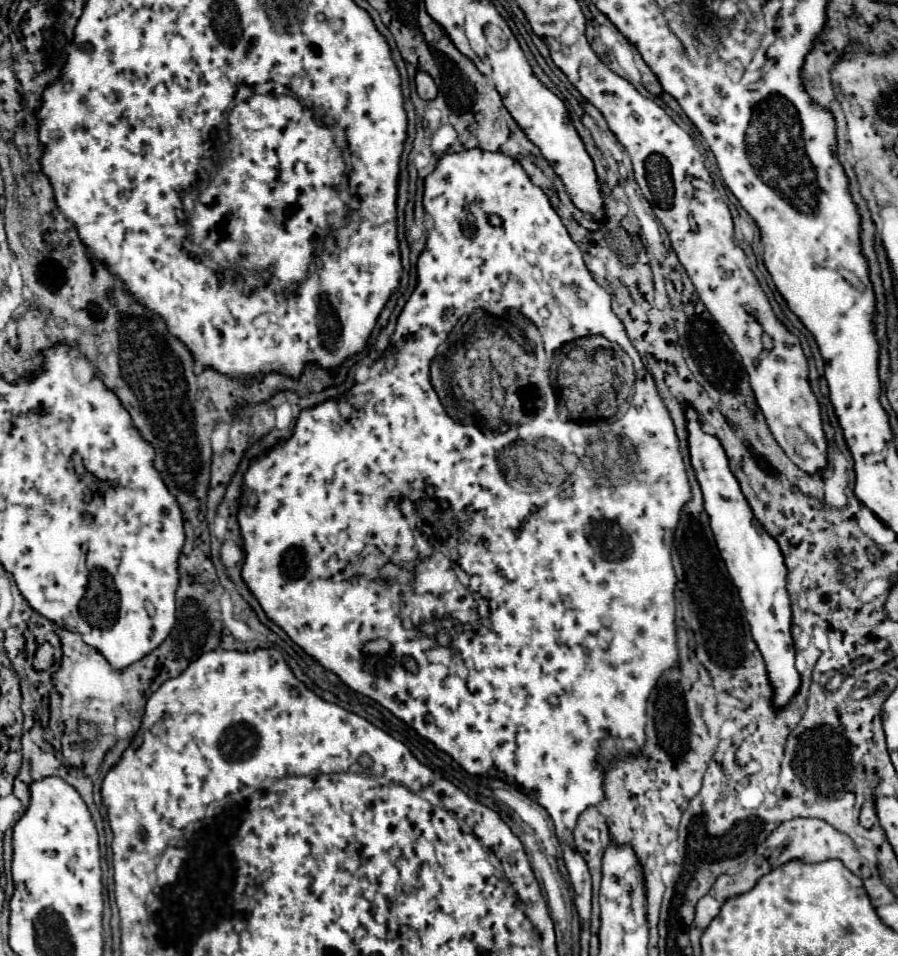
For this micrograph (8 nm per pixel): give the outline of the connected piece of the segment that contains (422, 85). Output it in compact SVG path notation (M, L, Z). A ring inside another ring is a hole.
M416 69L414 83L416 83L416 91L418 91L420 99L430 101L430 99L434 99L434 97L436 97L436 93L438 93L436 83L432 81L432 77L430 77L428 73L422 73L422 69Z

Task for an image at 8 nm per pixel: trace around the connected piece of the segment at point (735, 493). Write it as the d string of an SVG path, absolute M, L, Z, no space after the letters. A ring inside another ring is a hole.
M686 405L686 429L690 463L696 471L700 489L704 493L704 509L710 517L710 527L720 549L720 555L728 567L732 583L738 589L740 601L750 623L752 637L766 661L770 683L774 687L774 705L784 707L800 687L800 673L794 667L794 645L790 637L790 599L786 591L786 565L782 551L774 537L770 537L756 521L748 501L744 499L736 477L728 467L728 457L720 447L720 441L702 429L702 421L692 405Z

